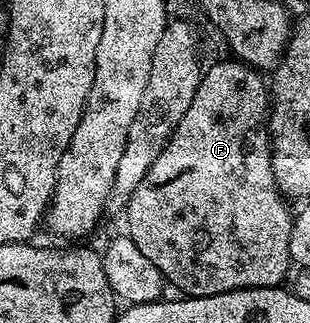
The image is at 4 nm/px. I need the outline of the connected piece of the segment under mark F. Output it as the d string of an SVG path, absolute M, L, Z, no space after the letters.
M228 57L222 63L213 63L204 68L201 76L201 84L195 93L195 101L191 101L191 109L183 113L183 121L175 129L175 133L167 141L163 153L155 157L155 165L147 169L147 177L139 181L139 189L129 198L129 204L124 207L125 223L129 226L127 238L135 241L139 253L159 269L159 273L165 278L166 284L178 287L180 294L185 297L211 297L219 293L231 293L242 291L248 287L275 287L284 284L285 274L291 268L289 250L291 249L291 229L293 228L294 212L289 211L286 196L277 189L275 173L273 172L273 149L267 130L269 118L269 105L271 91L263 80L262 72L252 68L247 63L242 63L236 58Z

